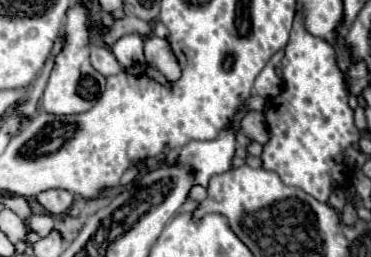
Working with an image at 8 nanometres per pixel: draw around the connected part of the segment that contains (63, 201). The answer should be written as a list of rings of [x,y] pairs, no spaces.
[[[50,189],[50,191],[44,191],[36,197],[42,207],[46,211],[50,211],[52,215],[64,215],[68,213],[68,209],[72,207],[72,201],[74,201],[74,195],[70,191],[62,191],[62,189]]]

